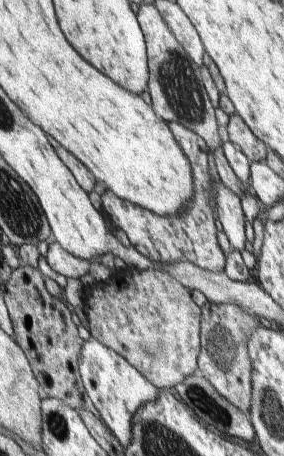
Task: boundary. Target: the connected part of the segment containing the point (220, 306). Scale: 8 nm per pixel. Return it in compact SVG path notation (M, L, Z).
M205 301L201 306L201 352L196 358L197 365L200 366L199 372L207 379L207 382L215 390L225 397L232 405L235 405L247 416L251 406L252 389L252 362L248 355L246 342L257 329L260 328L259 319L243 312L237 305L227 303L217 303Z

